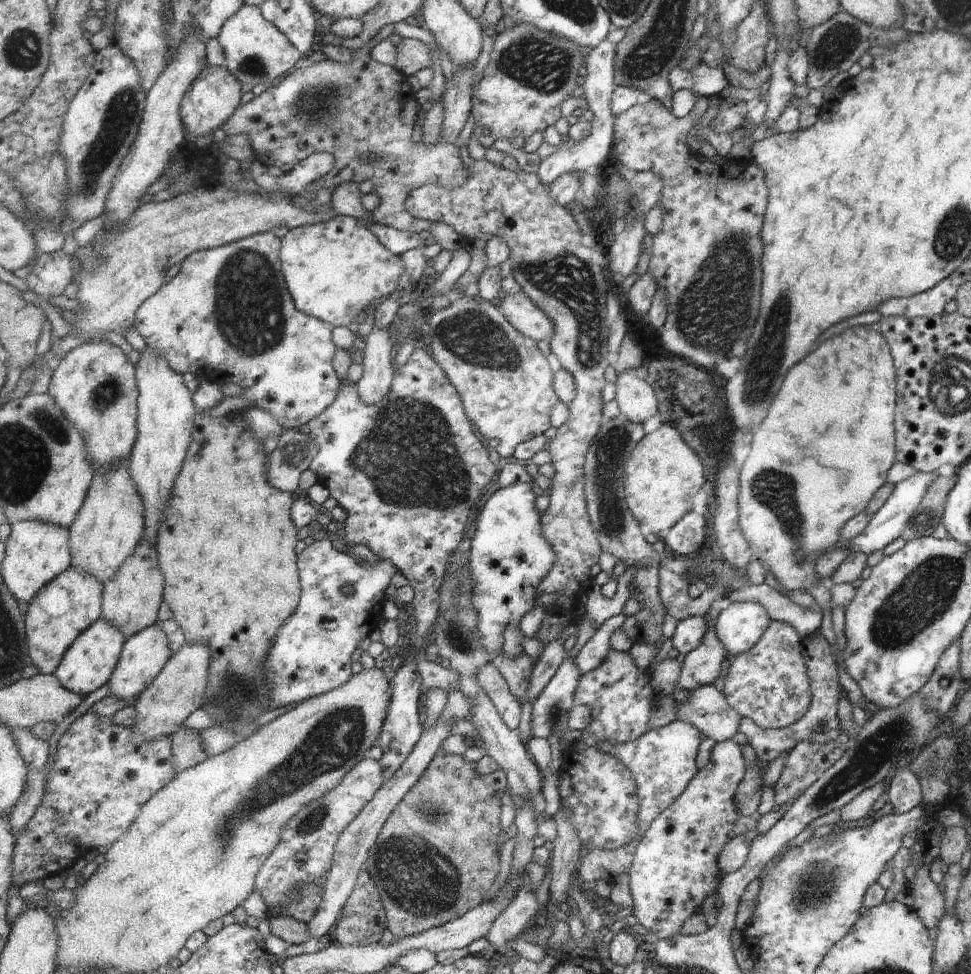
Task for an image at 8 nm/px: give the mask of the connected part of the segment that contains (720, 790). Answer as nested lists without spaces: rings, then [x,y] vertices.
[[[731,739],[716,742],[711,749],[709,760],[699,769],[695,779],[689,783],[687,790],[673,803],[669,809],[662,812],[657,820],[650,825],[645,838],[637,847],[631,875],[631,894],[633,895],[633,914],[638,923],[643,925],[654,941],[673,938],[681,935],[685,922],[701,909],[704,900],[715,888],[715,878],[719,878],[715,858],[729,840],[731,826],[737,818],[737,810],[731,804],[733,790],[739,786],[743,776],[743,762],[739,748]]]

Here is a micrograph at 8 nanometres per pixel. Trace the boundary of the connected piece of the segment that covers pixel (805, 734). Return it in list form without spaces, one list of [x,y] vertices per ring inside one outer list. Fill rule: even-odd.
[[[819,633],[801,637],[801,656],[805,662],[807,678],[811,690],[809,706],[799,720],[786,727],[775,729],[762,729],[760,725],[753,724],[752,720],[740,717],[738,731],[747,738],[747,745],[754,750],[759,764],[767,764],[782,752],[789,752],[795,744],[811,742],[822,746],[832,743],[840,733],[837,725],[836,704],[839,699],[841,686],[838,682],[836,663],[831,652],[831,647]]]

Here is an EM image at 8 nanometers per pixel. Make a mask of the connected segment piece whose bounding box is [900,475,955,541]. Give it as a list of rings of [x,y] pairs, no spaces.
[[[937,476],[929,482],[921,502],[905,523],[901,538],[905,541],[929,536],[935,527],[941,524],[941,515],[947,494],[955,482],[950,477]]]

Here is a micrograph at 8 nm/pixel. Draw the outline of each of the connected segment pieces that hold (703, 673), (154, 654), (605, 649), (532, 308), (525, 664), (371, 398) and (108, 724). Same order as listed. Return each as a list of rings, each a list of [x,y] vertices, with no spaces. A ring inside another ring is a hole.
[[[704,615],[707,622],[707,630],[701,638],[701,646],[685,656],[683,670],[677,688],[683,690],[699,690],[701,686],[712,684],[717,679],[721,660],[725,656],[725,649],[721,646],[721,641],[717,640],[713,624],[714,618]]]
[[[158,623],[141,630],[139,634],[135,634],[125,643],[120,663],[117,665],[116,671],[113,672],[112,679],[108,682],[112,691],[111,694],[117,698],[123,698],[123,700],[138,700],[138,696],[153,684],[153,681],[161,674],[172,656],[169,638],[159,628]]]
[[[621,613],[621,616],[615,616],[610,618],[599,628],[595,633],[595,636],[583,646],[575,657],[575,664],[579,668],[579,672],[582,675],[595,670],[601,662],[603,662],[605,656],[609,654],[611,650],[611,638],[613,634],[622,628],[623,623],[627,620],[627,616]]]
[[[522,290],[507,294],[501,300],[501,312],[521,334],[535,342],[549,341],[555,334],[553,320],[543,312]]]
[[[501,653],[492,663],[509,683],[513,696],[521,702],[529,690],[529,679],[533,674],[536,660],[529,658],[526,653],[519,658],[509,658],[507,654]]]
[[[373,328],[364,348],[364,374],[357,382],[361,400],[367,406],[379,404],[391,394],[396,372],[393,363],[393,338],[389,328]]]
[[[90,708],[57,740],[55,761],[49,768],[42,804],[27,828],[16,834],[13,878],[19,888],[61,873],[57,870],[61,860],[57,846],[49,850],[49,836],[53,836],[53,832],[71,834],[69,838],[86,853],[97,846],[109,848],[127,834],[144,804],[179,776],[173,762],[171,735],[147,740],[135,726],[115,724],[113,717],[99,716]]]

